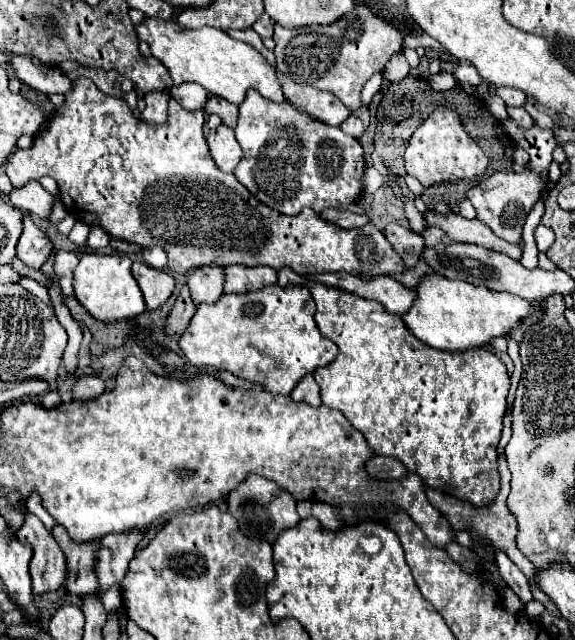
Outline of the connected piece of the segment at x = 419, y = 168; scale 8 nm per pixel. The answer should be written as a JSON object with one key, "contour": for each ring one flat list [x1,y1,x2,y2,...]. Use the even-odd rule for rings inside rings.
{"contour":[[435,109,409,139,409,145,405,149,405,167,407,173,419,179,423,187,429,187,441,181,471,179,471,175,483,175,487,169,487,157,483,155,481,147,465,133,455,111]]}

